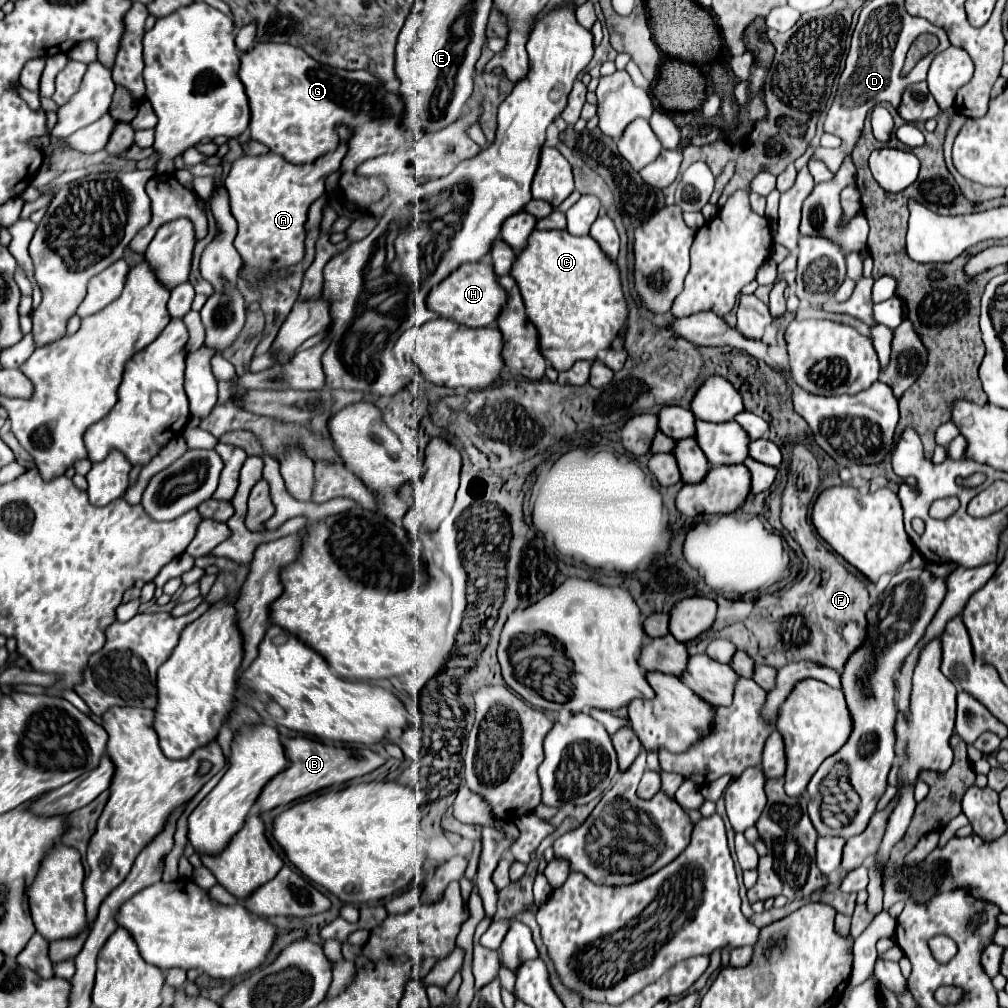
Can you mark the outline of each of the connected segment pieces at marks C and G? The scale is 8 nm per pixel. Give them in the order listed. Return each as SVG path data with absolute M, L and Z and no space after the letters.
M534 230L528 238L526 248L516 254L510 276L520 288L528 320L538 330L540 352L558 372L570 369L576 360L594 362L598 352L608 348L614 334L620 334L620 330L624 328L628 310L622 298L620 274L616 270L616 264L610 262L606 254L602 254L602 250L596 246L596 240L592 240L590 236L578 238L568 234L566 230Z
M264 42L254 44L248 52L240 54L238 78L244 84L250 106L250 136L252 140L268 146L272 154L280 154L288 162L304 164L320 158L338 144L336 126L346 124L354 136L348 144L348 154L342 160L340 190L344 196L360 208L368 208L372 202L386 194L382 180L372 176L358 176L354 170L364 160L376 158L386 152L394 152L404 144L406 134L400 126L400 114L404 114L404 102L394 92L384 92L378 86L378 78L356 70L336 70L320 66L320 62L308 58L304 50L290 44Z

